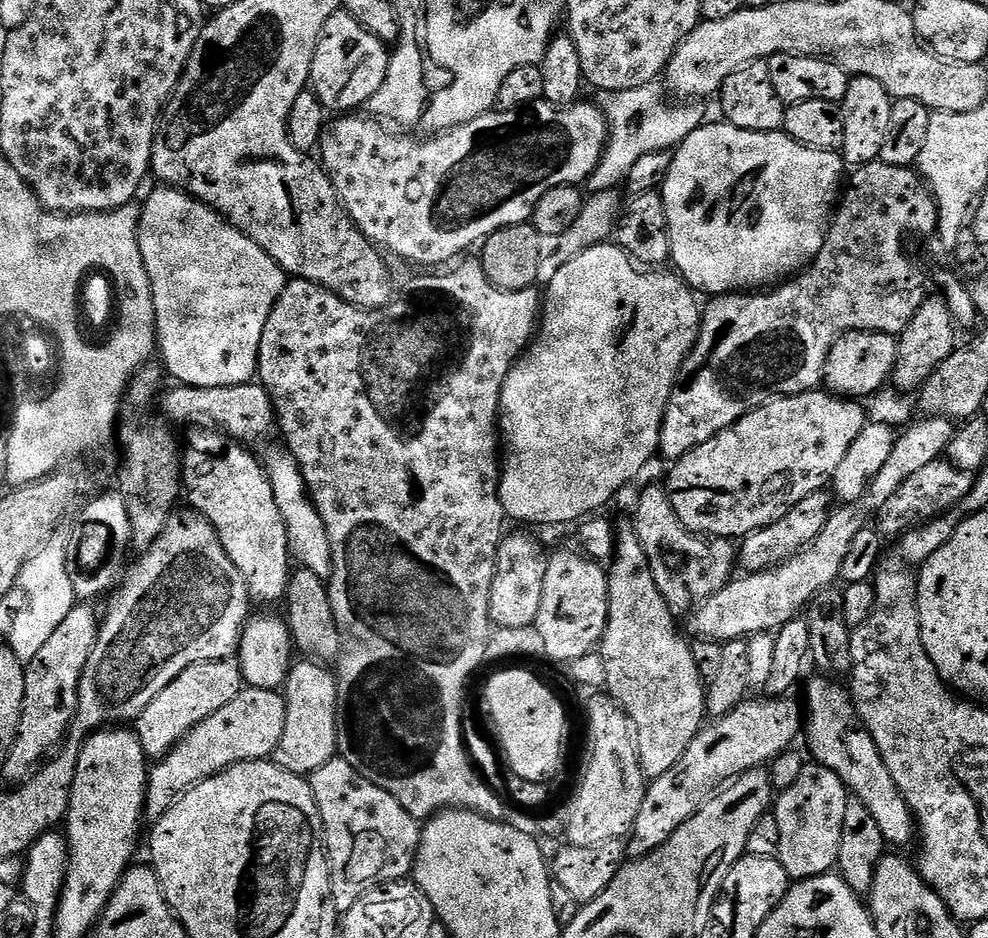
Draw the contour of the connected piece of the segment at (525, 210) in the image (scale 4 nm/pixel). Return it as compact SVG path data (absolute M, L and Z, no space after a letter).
M535 100L525 108L515 108L509 112L493 110L484 116L474 118L465 124L459 124L457 128L451 128L449 132L437 132L427 138L417 138L412 134L400 134L395 136L387 132L385 125L379 119L369 118L364 114L344 114L327 125L320 139L318 149L318 160L322 165L332 188L336 191L336 197L340 205L344 207L344 213L352 219L353 224L371 244L383 250L385 253L393 252L412 264L444 264L447 260L455 258L459 252L467 250L471 244L479 245L488 236L504 227L512 227L515 224L527 224L532 219L534 206L538 206L538 198L546 194L546 190L554 190L563 184L573 186L583 185L592 174L594 174L600 159L604 154L604 147L608 140L608 124L604 113L595 103L577 102L567 106L560 106L548 103L547 100Z

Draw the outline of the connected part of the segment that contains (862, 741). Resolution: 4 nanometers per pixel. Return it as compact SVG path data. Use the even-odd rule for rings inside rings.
M820 674L813 677L804 692L803 700L806 705L806 736L808 732L811 759L838 774L849 793L862 801L866 810L870 810L870 815L878 822L889 845L908 844L911 840L913 843L916 831L912 811L908 809L906 798L902 798L898 786L894 786L894 778L890 778L890 770L886 770L878 754L878 746L874 746L870 734L862 727L845 685L843 688L840 682Z

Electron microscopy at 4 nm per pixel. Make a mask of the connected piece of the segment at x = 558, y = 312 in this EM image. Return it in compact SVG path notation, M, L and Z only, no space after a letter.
M605 242L594 246L590 250L586 250L582 254L578 254L578 258L570 258L570 262L566 262L566 266L562 266L562 270L558 270L558 274L554 274L554 278L547 284L546 291L542 296L542 311L538 321L538 331L535 333L534 339L527 348L524 349L524 355L516 361L516 365L510 370L510 374L506 378L506 382L502 386L502 394L500 395L500 407L503 412L502 416L502 440L508 443L508 449L503 449L502 452L502 471L500 474L500 501L504 507L505 517L509 521L512 520L525 520L528 524L572 524L583 521L585 518L591 517L599 510L603 504L608 504L612 500L612 495L615 492L620 492L648 463L652 460L652 455L657 455L660 446L660 431L662 430L662 422L666 414L666 406L670 394L676 387L680 379L680 369L684 367L684 359L692 353L692 348L696 344L696 336L700 333L700 317L702 315L701 305L696 305L697 297L694 295L693 289L689 288L684 283L679 275L673 274L668 270L641 270L634 263L632 257L627 256L620 247L615 243Z

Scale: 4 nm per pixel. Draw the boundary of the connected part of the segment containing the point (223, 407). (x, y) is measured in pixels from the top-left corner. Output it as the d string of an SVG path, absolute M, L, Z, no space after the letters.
M259 382L217 388L176 386L173 392L167 392L162 396L162 412L173 425L219 426L232 439L248 446L252 446L255 440L266 439L272 432L272 424L274 428L278 420L269 391Z

